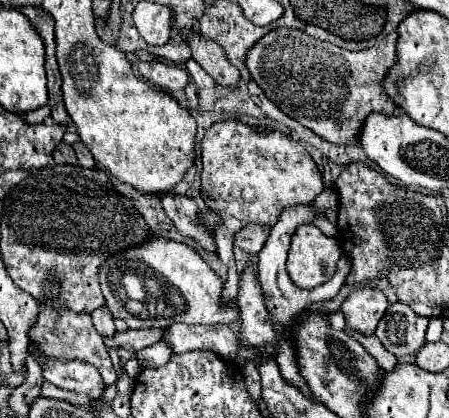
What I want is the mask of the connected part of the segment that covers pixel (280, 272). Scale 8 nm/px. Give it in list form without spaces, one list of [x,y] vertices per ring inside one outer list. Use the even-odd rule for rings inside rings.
[[[291,206],[291,210],[285,210],[279,218],[279,222],[271,228],[271,234],[263,246],[263,250],[259,252],[259,260],[257,260],[257,270],[259,270],[259,284],[261,284],[261,290],[263,290],[263,296],[265,296],[265,306],[267,306],[267,312],[271,316],[271,324],[275,328],[275,334],[279,338],[279,344],[277,344],[277,356],[275,356],[275,362],[279,366],[279,374],[283,374],[283,380],[289,382],[291,386],[299,388],[307,398],[311,398],[311,390],[305,382],[305,378],[301,376],[299,372],[299,364],[297,364],[297,350],[295,350],[295,342],[293,342],[293,328],[295,324],[309,312],[311,304],[319,302],[319,300],[329,300],[333,296],[337,296],[339,288],[343,286],[347,274],[351,272],[351,262],[349,258],[342,254],[337,263],[337,270],[335,276],[331,280],[327,280],[327,284],[321,284],[313,290],[303,290],[303,288],[297,288],[289,274],[287,274],[287,268],[285,268],[285,262],[287,262],[287,250],[289,250],[289,242],[291,242],[291,234],[295,232],[297,226],[301,224],[311,224],[313,218],[319,216],[311,206]]]

